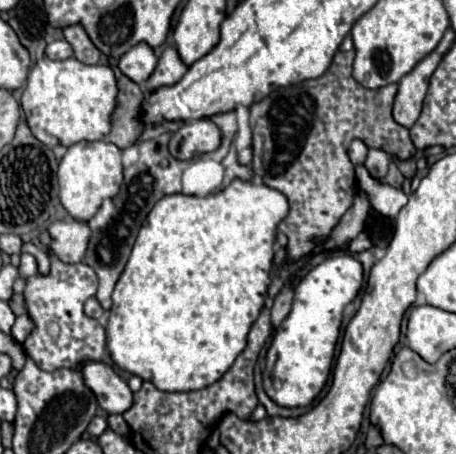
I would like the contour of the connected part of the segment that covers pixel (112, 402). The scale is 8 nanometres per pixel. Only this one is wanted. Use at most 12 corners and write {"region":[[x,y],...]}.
{"region":[[106,364],[80,370],[100,408],[124,414],[134,404],[130,386]]}

